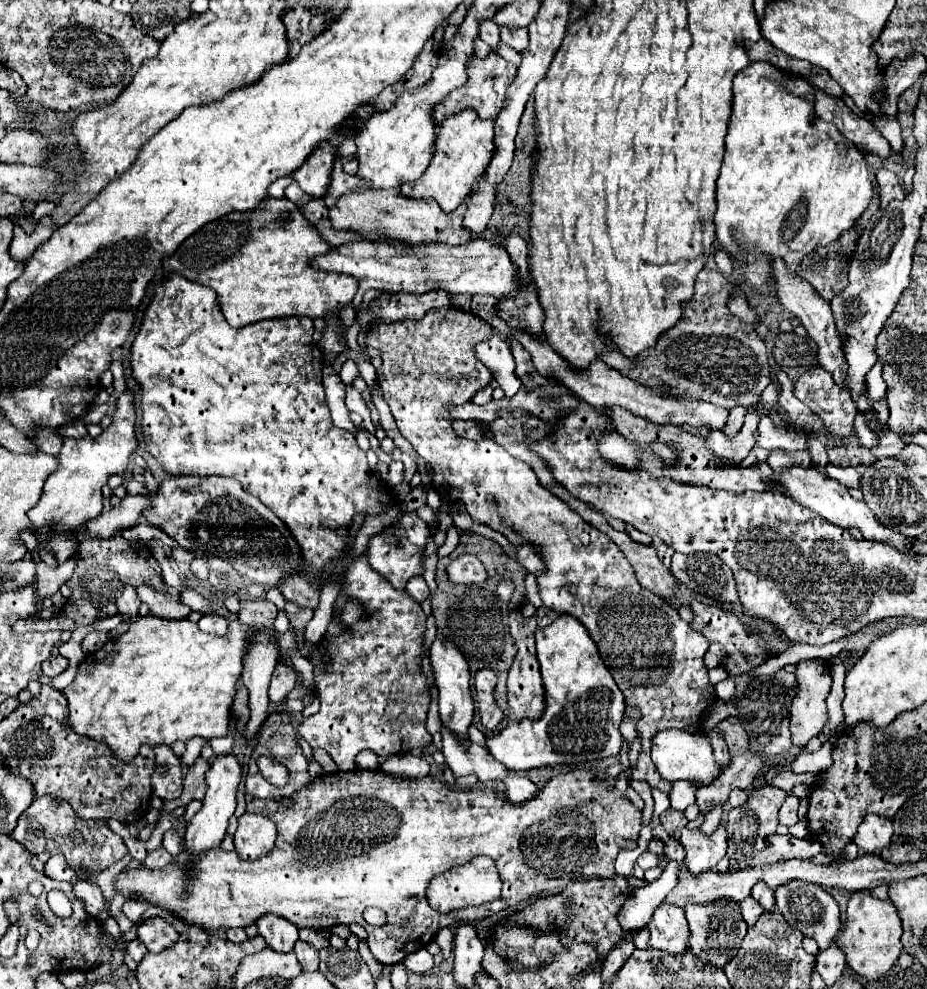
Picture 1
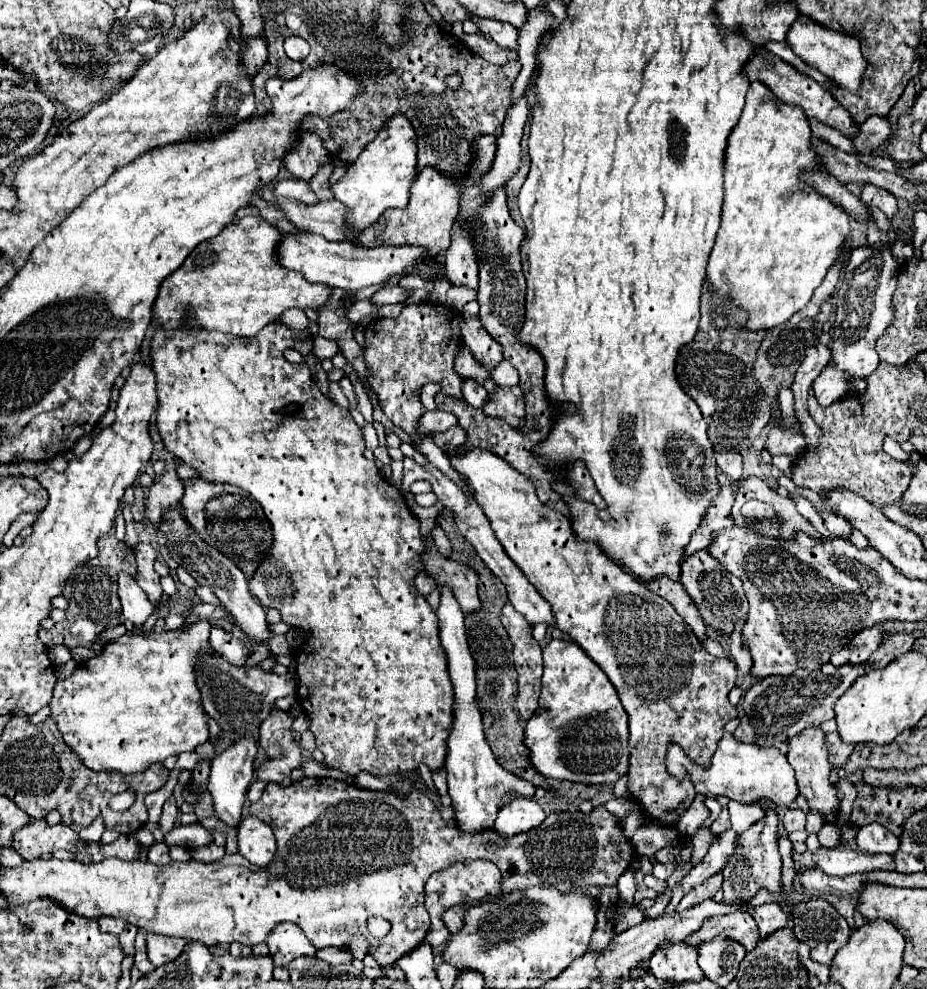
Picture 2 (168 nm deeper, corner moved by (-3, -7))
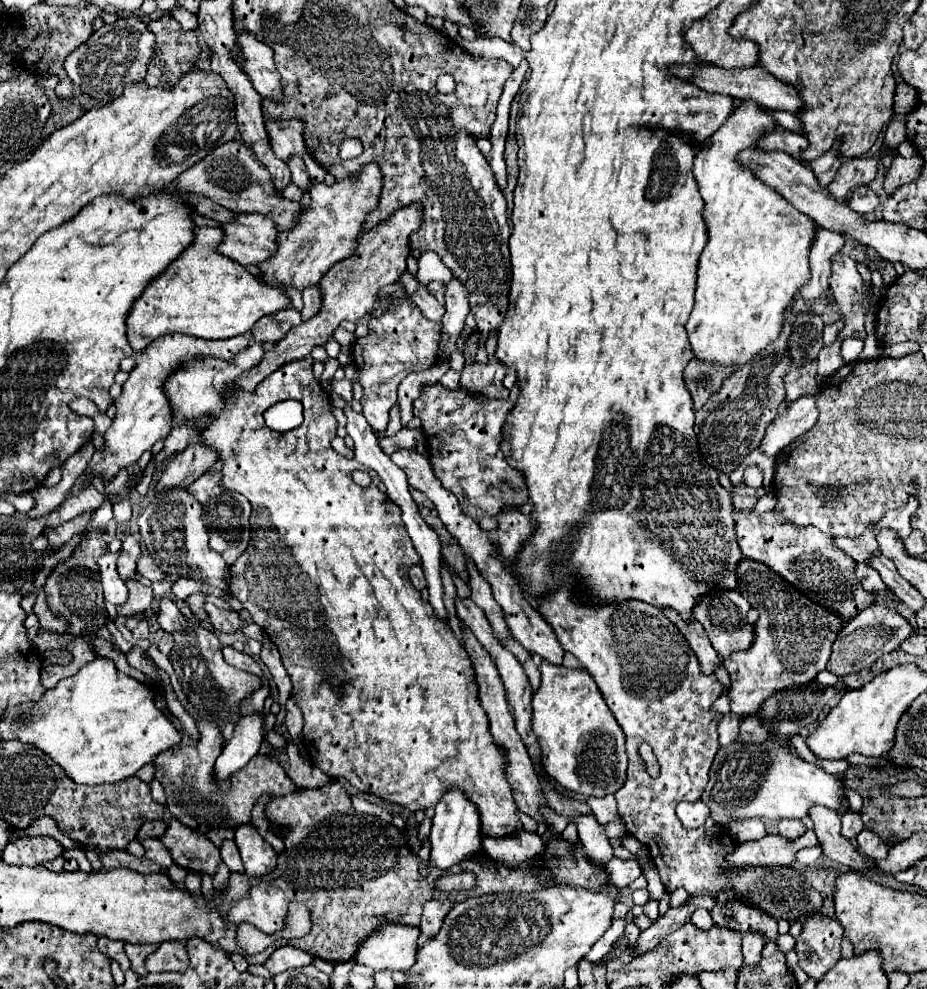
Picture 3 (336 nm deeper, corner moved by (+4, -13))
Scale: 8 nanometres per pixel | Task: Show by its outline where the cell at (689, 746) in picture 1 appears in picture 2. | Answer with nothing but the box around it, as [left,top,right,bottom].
[666,732,798,806]

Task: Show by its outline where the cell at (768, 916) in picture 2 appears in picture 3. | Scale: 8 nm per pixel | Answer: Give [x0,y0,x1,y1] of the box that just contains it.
[743,930,765,964]

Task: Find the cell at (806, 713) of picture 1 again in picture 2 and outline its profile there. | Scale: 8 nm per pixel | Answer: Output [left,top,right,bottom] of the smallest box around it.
[788,728,840,822]

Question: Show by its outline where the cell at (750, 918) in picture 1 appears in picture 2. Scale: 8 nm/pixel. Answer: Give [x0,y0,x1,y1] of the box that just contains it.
[684,912,758,952]

